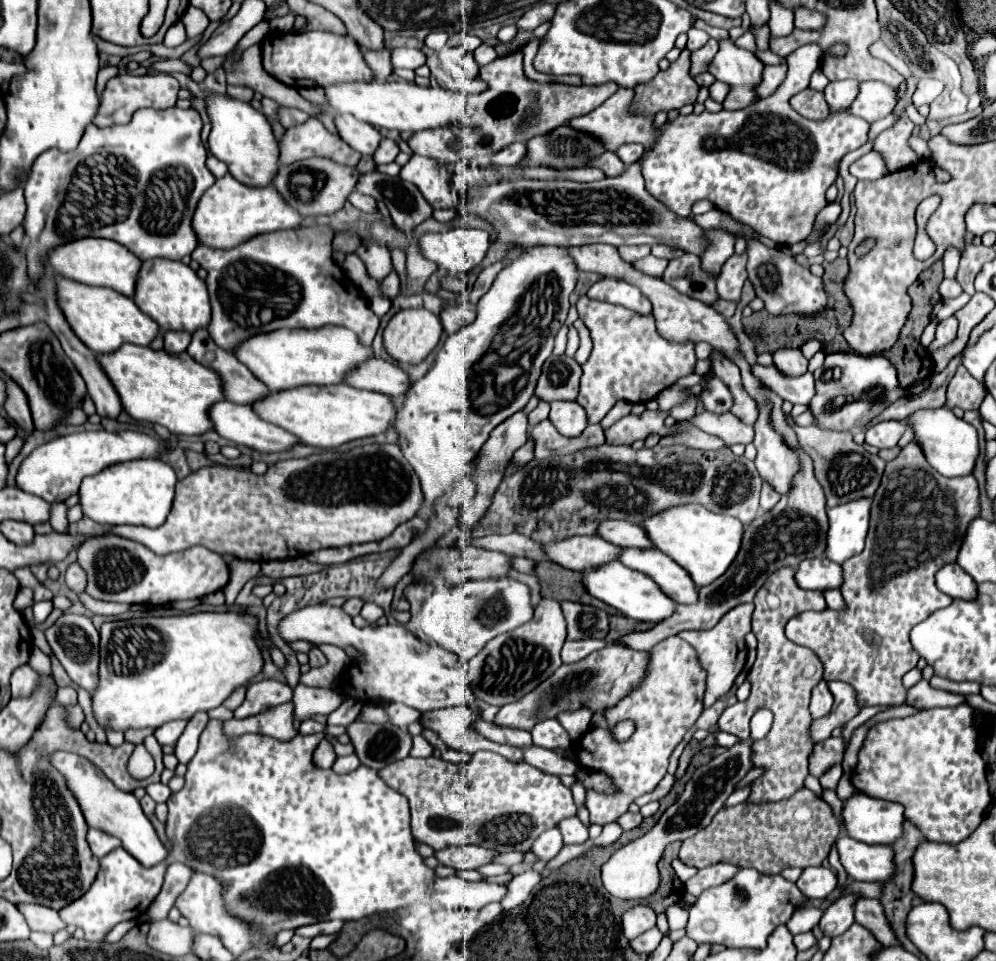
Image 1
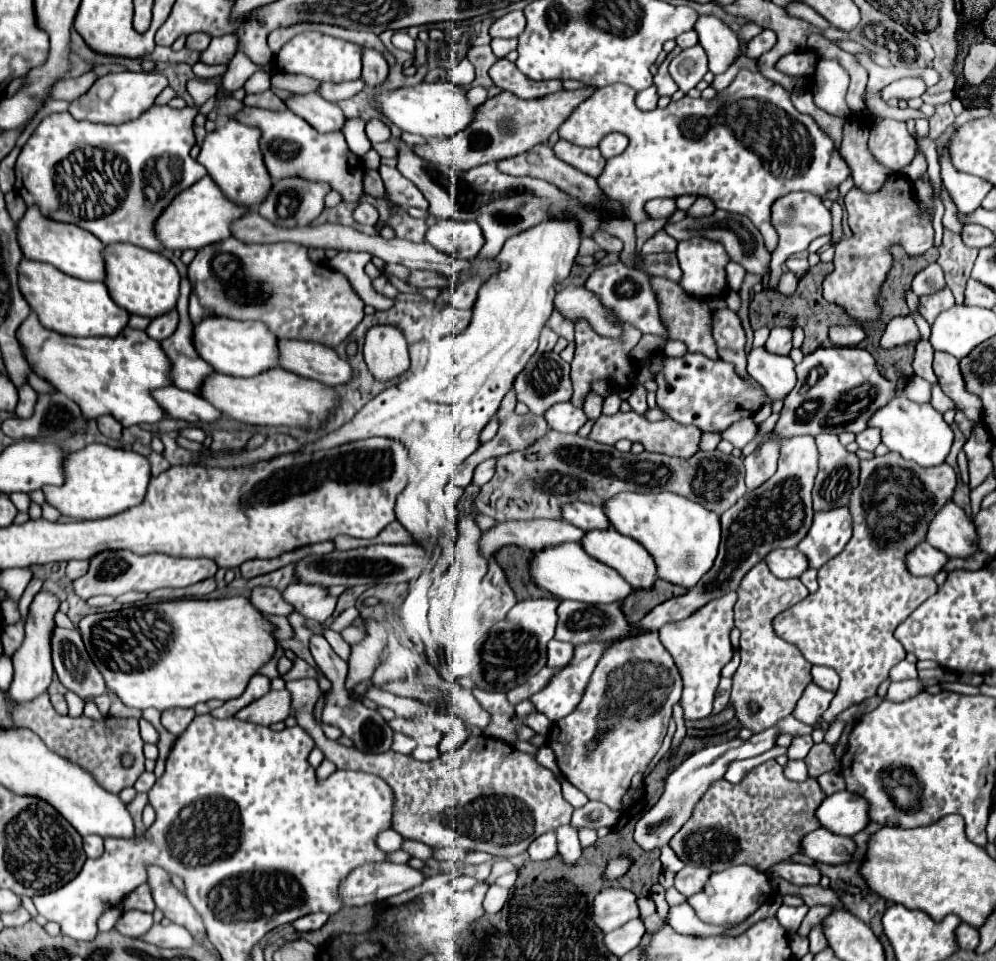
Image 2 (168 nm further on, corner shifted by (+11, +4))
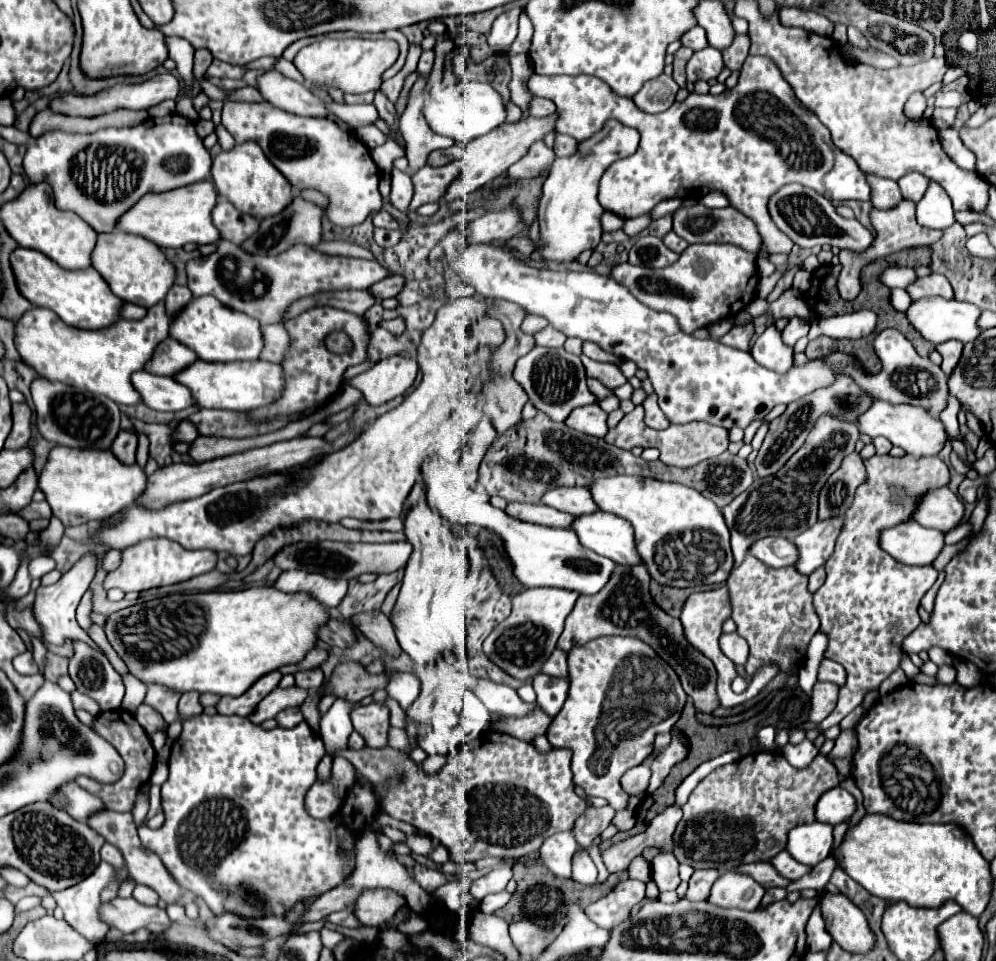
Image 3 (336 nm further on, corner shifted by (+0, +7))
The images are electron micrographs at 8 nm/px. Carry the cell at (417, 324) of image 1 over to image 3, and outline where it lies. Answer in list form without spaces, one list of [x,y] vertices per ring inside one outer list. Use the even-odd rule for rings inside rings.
[[[390,356],[380,360],[372,370],[362,372],[348,380],[350,386],[362,390],[364,400],[370,406],[382,406],[396,396],[404,394],[418,374],[418,364],[414,358],[402,358],[402,356]]]

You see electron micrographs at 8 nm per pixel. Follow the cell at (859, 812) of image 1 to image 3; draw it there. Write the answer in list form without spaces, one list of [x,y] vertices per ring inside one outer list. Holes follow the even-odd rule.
[[[834,786],[834,790],[826,790],[816,802],[816,820],[826,824],[838,824],[850,818],[856,810],[854,796],[842,786]]]

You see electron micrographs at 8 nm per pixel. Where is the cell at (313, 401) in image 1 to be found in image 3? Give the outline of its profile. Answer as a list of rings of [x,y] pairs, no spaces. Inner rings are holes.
[[[196,360],[196,366],[184,370],[184,374],[176,374],[176,382],[188,386],[192,396],[196,398],[198,408],[218,408],[218,410],[236,410],[250,412],[260,406],[268,406],[280,398],[284,380],[280,364],[256,360],[256,362],[204,362]]]

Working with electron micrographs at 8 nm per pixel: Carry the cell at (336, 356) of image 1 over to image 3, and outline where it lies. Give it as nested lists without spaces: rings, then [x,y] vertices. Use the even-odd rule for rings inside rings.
[[[212,296],[194,298],[188,302],[188,310],[180,318],[170,322],[170,338],[184,342],[190,350],[196,350],[196,356],[204,362],[234,362],[234,360],[256,360],[262,350],[262,332],[260,322],[240,314]]]

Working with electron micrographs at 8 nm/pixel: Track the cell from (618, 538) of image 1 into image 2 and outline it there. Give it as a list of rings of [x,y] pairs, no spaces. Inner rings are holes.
[[[575,501],[571,505],[565,505],[563,519],[577,525],[583,531],[613,529],[613,525],[607,519],[603,507],[595,507],[595,505],[587,505],[587,503],[579,503],[579,501]]]

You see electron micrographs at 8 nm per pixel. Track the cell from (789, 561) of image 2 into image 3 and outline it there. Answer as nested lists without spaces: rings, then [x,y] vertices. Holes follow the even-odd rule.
[[[760,538],[752,544],[752,550],[748,550],[748,554],[772,568],[794,566],[798,560],[796,546],[786,538]]]

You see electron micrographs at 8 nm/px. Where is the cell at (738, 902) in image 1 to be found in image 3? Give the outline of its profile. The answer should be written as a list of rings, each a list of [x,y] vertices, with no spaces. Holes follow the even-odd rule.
[[[726,872],[722,874],[710,892],[710,902],[720,908],[740,908],[740,910],[756,910],[762,902],[764,888],[744,874]]]

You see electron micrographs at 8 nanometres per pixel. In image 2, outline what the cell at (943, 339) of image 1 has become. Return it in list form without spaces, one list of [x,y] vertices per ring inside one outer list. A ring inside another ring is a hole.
[[[945,287],[943,291],[939,293],[933,293],[933,295],[925,295],[921,297],[921,305],[919,305],[919,313],[921,317],[933,325],[933,321],[937,319],[937,313],[943,313],[945,309],[951,309],[955,305],[955,299],[953,299],[953,293]]]

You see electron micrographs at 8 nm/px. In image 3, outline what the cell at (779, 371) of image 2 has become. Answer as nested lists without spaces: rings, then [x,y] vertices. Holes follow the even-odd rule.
[[[774,324],[770,328],[766,328],[764,334],[760,334],[754,342],[754,346],[750,348],[750,354],[754,356],[754,360],[768,368],[768,370],[774,370],[774,372],[788,372],[792,368],[792,354],[794,350],[784,346],[782,338],[780,338],[780,332],[776,330]]]

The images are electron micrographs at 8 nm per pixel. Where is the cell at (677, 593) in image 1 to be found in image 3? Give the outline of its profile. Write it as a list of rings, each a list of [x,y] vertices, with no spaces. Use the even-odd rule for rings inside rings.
[[[598,510],[596,514],[576,516],[570,528],[576,532],[582,546],[616,564],[634,566],[640,562],[634,546],[634,530],[624,518]]]

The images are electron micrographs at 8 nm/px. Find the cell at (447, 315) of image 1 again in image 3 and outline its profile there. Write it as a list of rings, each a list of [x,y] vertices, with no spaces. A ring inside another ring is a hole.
[[[482,318],[474,326],[474,338],[480,346],[500,346],[506,340],[506,330],[496,318]]]

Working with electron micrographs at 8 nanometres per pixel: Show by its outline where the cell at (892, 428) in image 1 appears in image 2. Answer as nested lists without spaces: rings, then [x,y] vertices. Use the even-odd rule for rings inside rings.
[[[867,427],[865,431],[861,431],[857,435],[857,445],[865,451],[875,451],[875,447],[881,443],[881,433],[877,433],[877,429]]]

